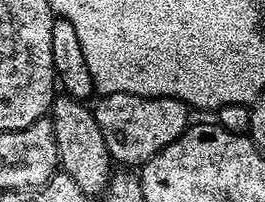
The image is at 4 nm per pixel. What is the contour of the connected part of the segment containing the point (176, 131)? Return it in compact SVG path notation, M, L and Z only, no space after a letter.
M109 93L101 96L99 100L100 102L94 105L94 112L98 119L98 127L102 130L102 139L106 139L106 147L112 153L113 158L119 164L121 161L124 164L121 166L124 167L143 166L144 162L158 155L158 151L162 151L167 145L174 143L174 139L182 136L190 124L189 106L173 97L139 97L129 93Z

